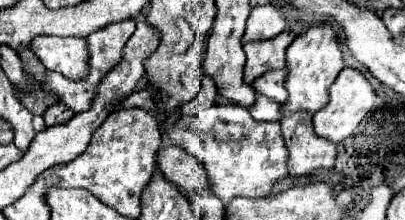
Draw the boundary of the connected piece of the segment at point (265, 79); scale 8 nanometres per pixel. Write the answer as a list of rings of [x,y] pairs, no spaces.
[[[286,67],[284,69],[276,69],[276,71],[268,71],[260,79],[256,79],[256,83],[252,87],[256,87],[258,93],[282,103],[282,101],[288,99],[288,93],[286,93],[286,87],[284,87],[284,79],[286,77],[288,77],[288,69]]]

